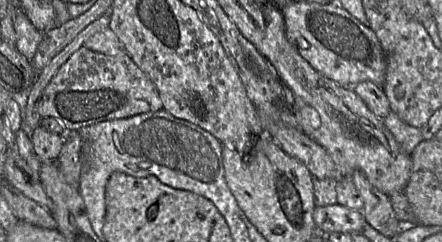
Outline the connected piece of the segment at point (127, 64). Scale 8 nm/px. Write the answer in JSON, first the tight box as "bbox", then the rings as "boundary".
{"bbox":[40,46,163,131],"boundary":[[[82,46],[61,66],[46,87],[40,114],[42,118],[59,120],[71,131],[79,131],[99,122],[162,109],[163,102],[156,86],[128,53],[111,56]]]}

